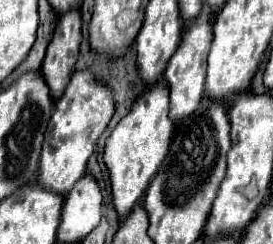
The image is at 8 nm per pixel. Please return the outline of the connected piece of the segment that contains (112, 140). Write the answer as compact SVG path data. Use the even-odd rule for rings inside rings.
M161 80L135 100L131 112L117 124L117 128L107 138L103 160L111 178L113 206L121 220L127 218L127 214L143 198L149 182L155 178L157 170L161 168L161 162L169 152L171 136L173 136L173 122L169 118L169 90L167 84Z

